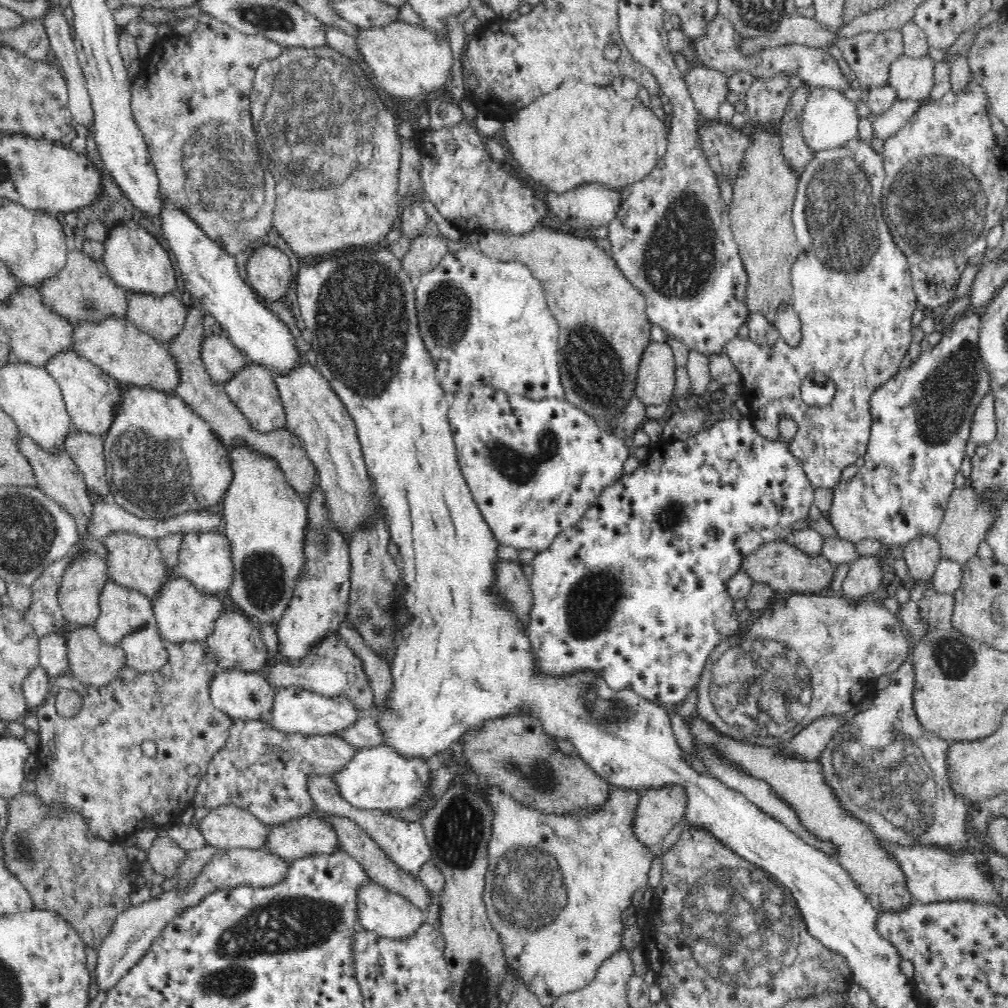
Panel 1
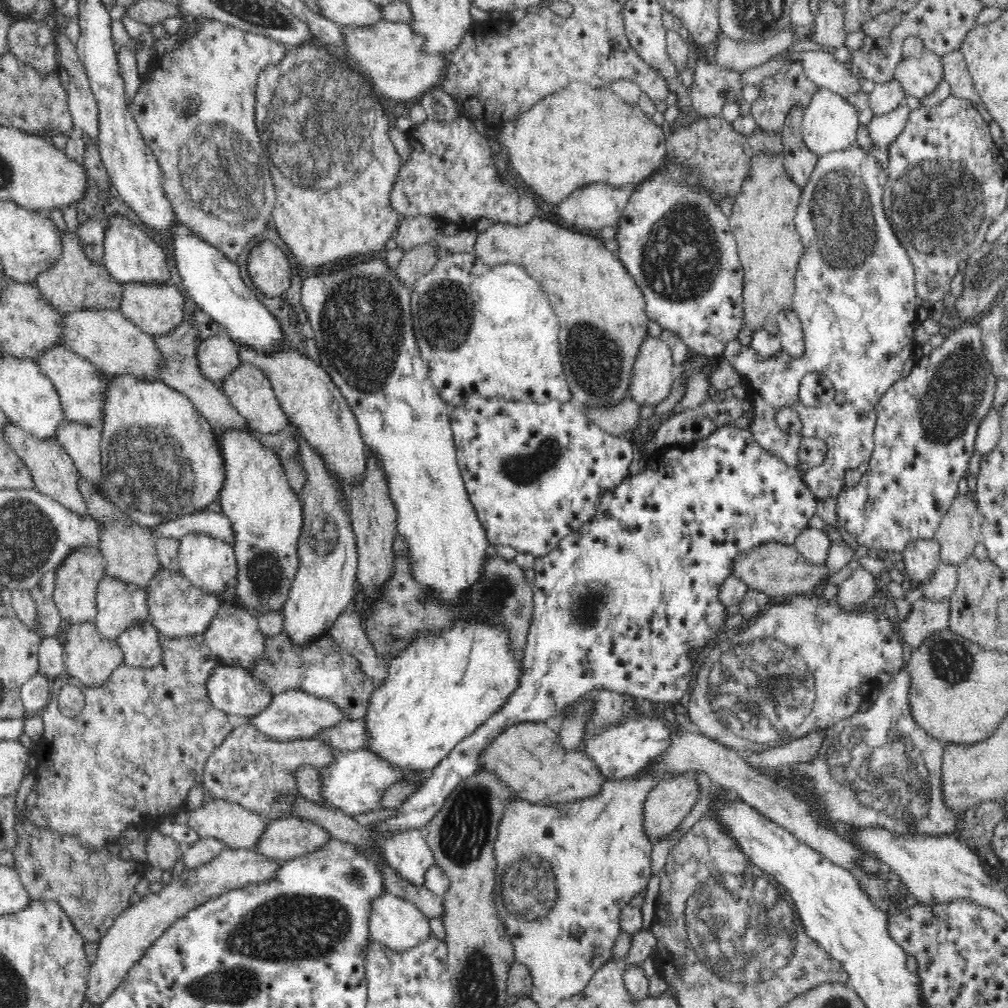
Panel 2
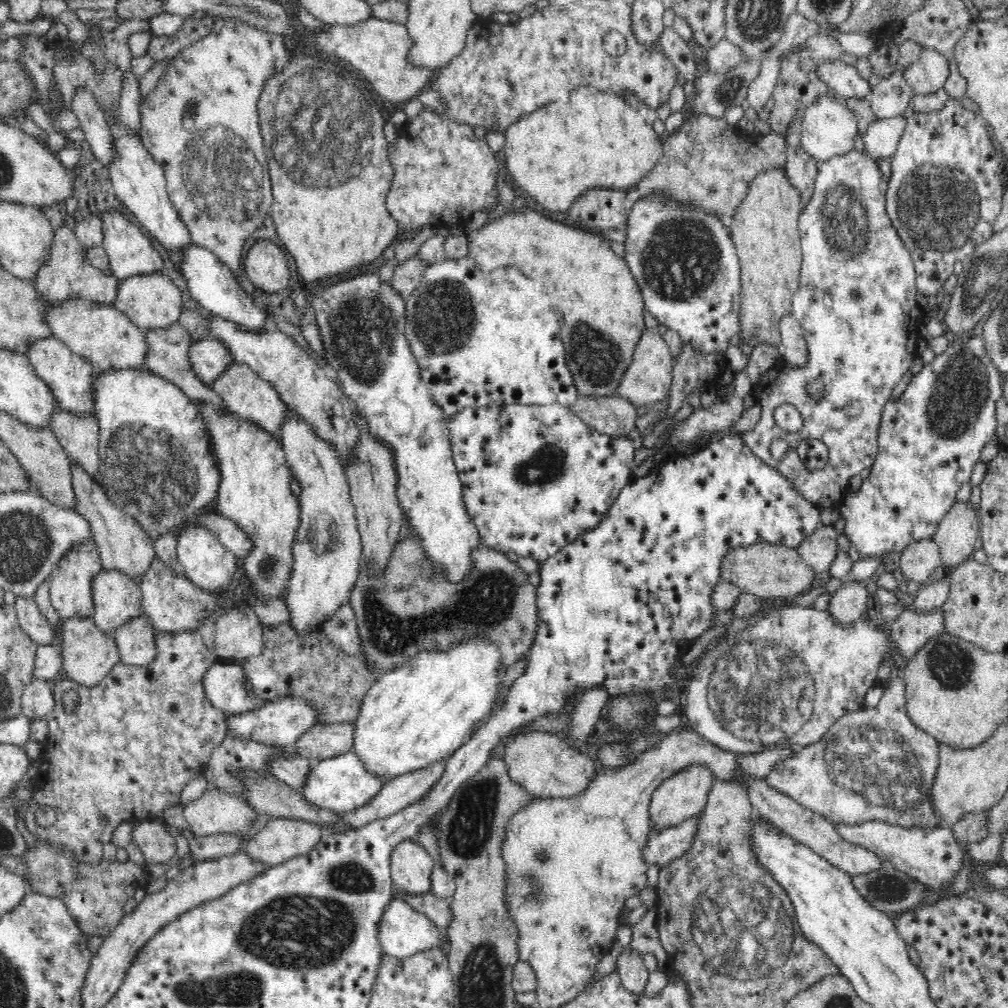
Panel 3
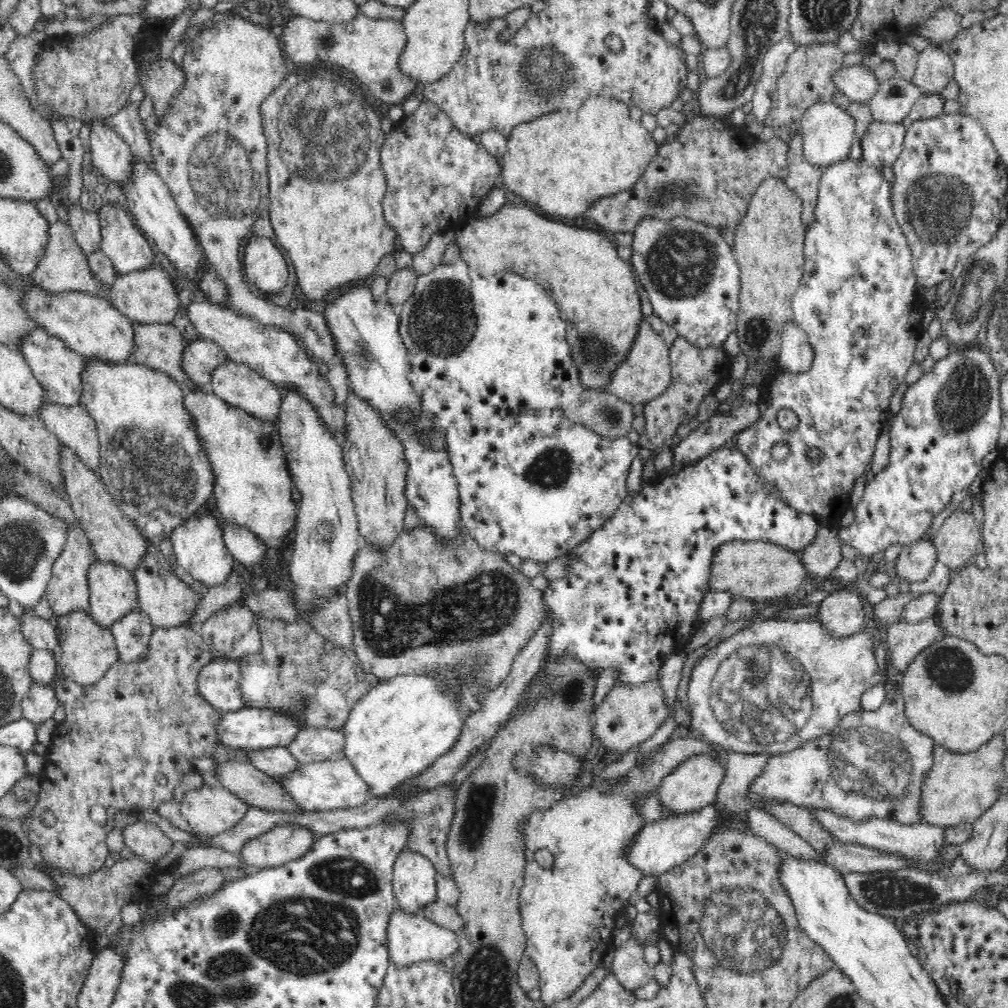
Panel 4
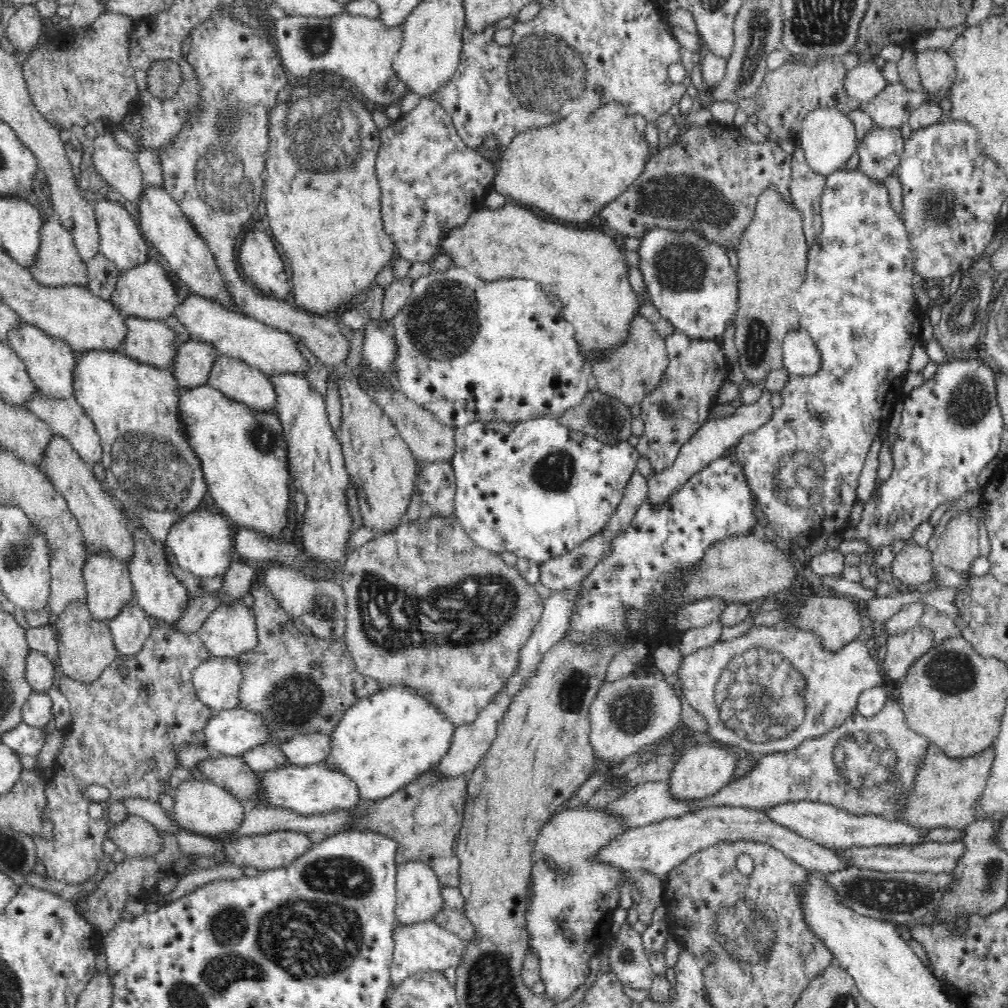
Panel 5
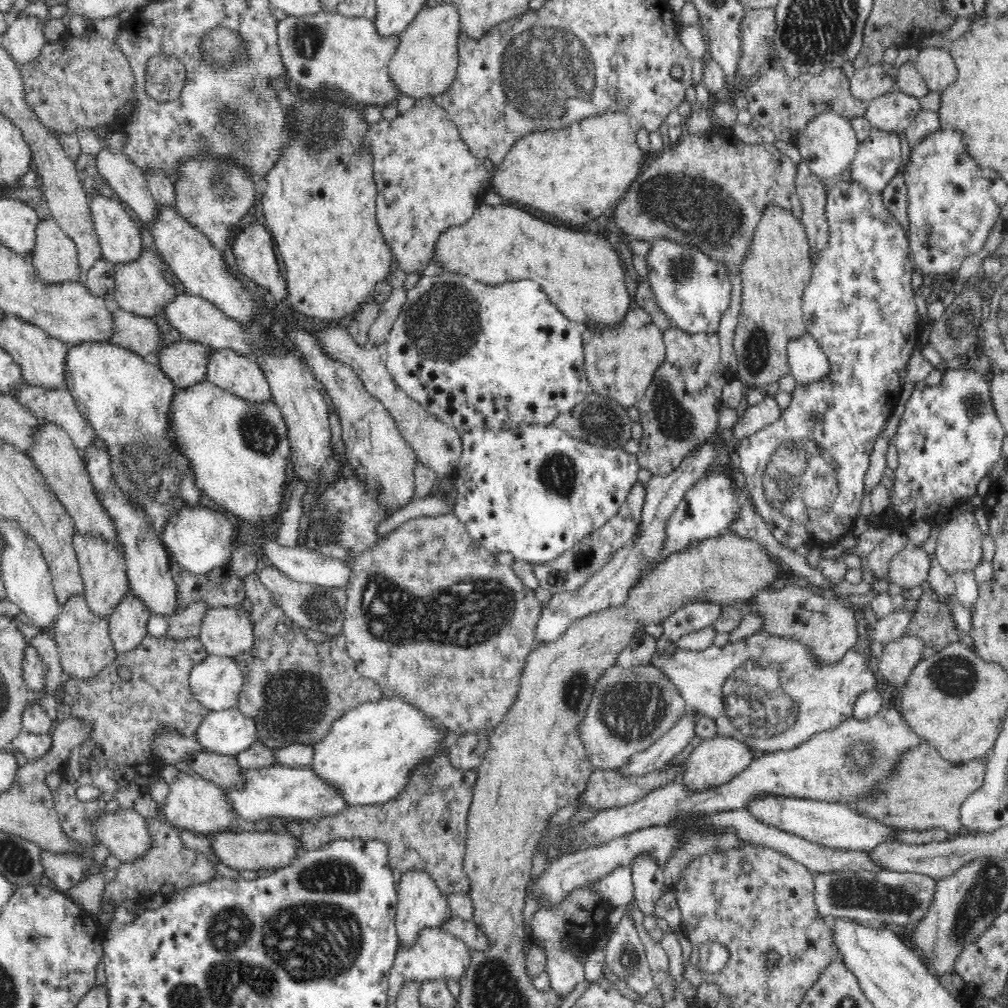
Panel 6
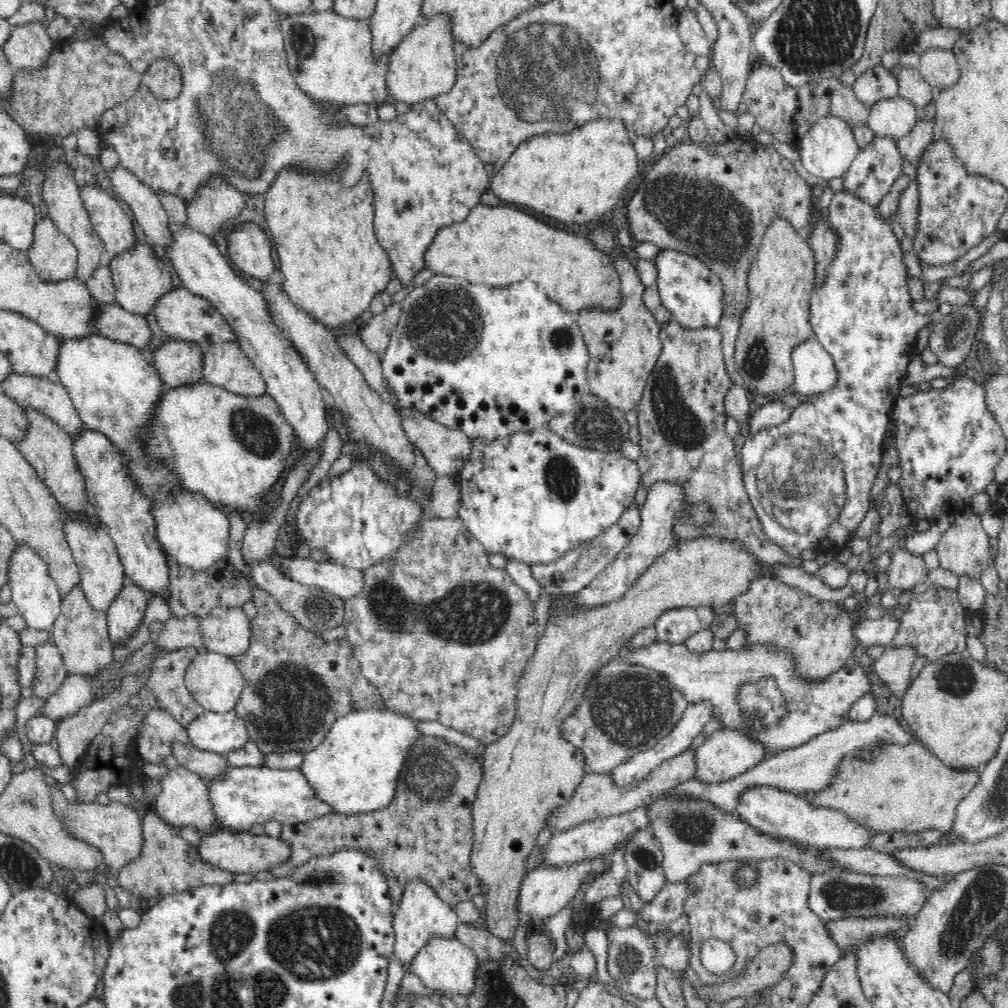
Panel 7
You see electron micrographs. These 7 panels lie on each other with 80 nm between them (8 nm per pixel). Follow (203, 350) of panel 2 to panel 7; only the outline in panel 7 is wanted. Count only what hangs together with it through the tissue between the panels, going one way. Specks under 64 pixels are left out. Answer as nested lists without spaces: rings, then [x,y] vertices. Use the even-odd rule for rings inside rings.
[[[169,340],[154,352],[151,364],[156,367],[157,372],[159,372],[159,378],[163,380],[166,388],[177,388],[202,381],[202,361],[203,352],[201,345],[186,341]]]

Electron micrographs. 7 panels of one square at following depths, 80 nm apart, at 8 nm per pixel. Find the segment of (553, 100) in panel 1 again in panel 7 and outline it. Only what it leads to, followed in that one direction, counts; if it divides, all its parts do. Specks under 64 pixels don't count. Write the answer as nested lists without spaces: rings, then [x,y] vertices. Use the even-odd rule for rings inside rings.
[[[594,120],[585,122],[568,134],[550,133],[548,135],[532,135],[521,142],[508,160],[495,171],[491,179],[491,188],[502,203],[514,202],[532,208],[534,212],[556,218],[564,224],[586,224],[591,220],[599,220],[607,212],[612,211],[623,198],[628,184],[638,174],[638,156],[634,145],[630,142],[630,134],[624,124],[612,120]]]

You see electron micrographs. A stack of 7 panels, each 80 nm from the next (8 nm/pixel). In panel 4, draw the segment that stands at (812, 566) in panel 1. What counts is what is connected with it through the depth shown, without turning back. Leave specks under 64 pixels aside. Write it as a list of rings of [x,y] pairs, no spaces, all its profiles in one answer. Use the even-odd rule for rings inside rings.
[[[724,542],[712,558],[708,593],[729,591],[732,598],[742,597],[758,603],[766,598],[792,597],[802,586],[806,574],[810,576],[794,553],[773,542]]]

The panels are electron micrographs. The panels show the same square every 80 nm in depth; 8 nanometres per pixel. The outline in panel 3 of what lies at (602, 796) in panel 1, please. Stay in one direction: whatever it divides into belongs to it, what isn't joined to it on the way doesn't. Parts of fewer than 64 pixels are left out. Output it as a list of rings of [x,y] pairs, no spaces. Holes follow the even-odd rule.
[[[540,731],[512,738],[512,742],[505,748],[504,761],[509,778],[540,800],[580,795],[593,782],[596,772],[594,762],[590,757],[581,754],[577,747],[569,745],[552,733]]]

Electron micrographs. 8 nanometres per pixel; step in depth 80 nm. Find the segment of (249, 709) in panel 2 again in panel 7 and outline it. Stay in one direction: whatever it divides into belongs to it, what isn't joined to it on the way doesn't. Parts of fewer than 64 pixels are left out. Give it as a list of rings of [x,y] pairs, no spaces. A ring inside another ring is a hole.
[[[204,650],[196,654],[188,666],[184,678],[188,692],[206,711],[224,713],[232,711],[239,701],[244,686],[244,677],[231,657]]]

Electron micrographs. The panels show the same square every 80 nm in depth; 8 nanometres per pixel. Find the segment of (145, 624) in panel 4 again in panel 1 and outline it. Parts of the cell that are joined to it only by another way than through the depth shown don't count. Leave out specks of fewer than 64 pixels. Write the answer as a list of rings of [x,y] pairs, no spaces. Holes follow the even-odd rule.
[[[153,622],[120,640],[126,666],[138,672],[157,672],[168,660],[164,640]]]

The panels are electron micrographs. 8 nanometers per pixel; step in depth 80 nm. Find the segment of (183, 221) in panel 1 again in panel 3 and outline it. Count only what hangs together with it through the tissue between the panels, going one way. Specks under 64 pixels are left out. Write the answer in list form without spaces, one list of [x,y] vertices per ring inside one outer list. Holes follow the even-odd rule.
[[[196,244],[188,246],[186,254],[182,256],[182,270],[184,270],[189,293],[196,302],[200,302],[202,309],[208,311],[208,314],[220,316],[242,327],[242,331],[252,331],[252,333],[258,333],[266,327],[273,326],[270,321],[267,321],[265,312],[255,306],[252,297],[238,285],[228,266],[220,262],[220,258],[206,247]]]

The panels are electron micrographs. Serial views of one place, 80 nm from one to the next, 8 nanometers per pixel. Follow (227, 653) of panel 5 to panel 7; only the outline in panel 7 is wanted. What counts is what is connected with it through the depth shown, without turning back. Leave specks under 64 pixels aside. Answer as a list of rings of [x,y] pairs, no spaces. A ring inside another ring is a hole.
[[[217,605],[200,620],[200,630],[208,651],[233,658],[250,646],[251,622],[242,607]]]

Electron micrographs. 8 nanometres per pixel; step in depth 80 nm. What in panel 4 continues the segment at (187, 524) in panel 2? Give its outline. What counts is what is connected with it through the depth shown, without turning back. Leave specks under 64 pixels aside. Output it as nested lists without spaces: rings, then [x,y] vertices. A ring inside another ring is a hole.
[[[232,522],[224,523],[223,537],[229,552],[245,565],[251,566],[260,562],[261,555],[266,550],[265,542],[256,534]]]

